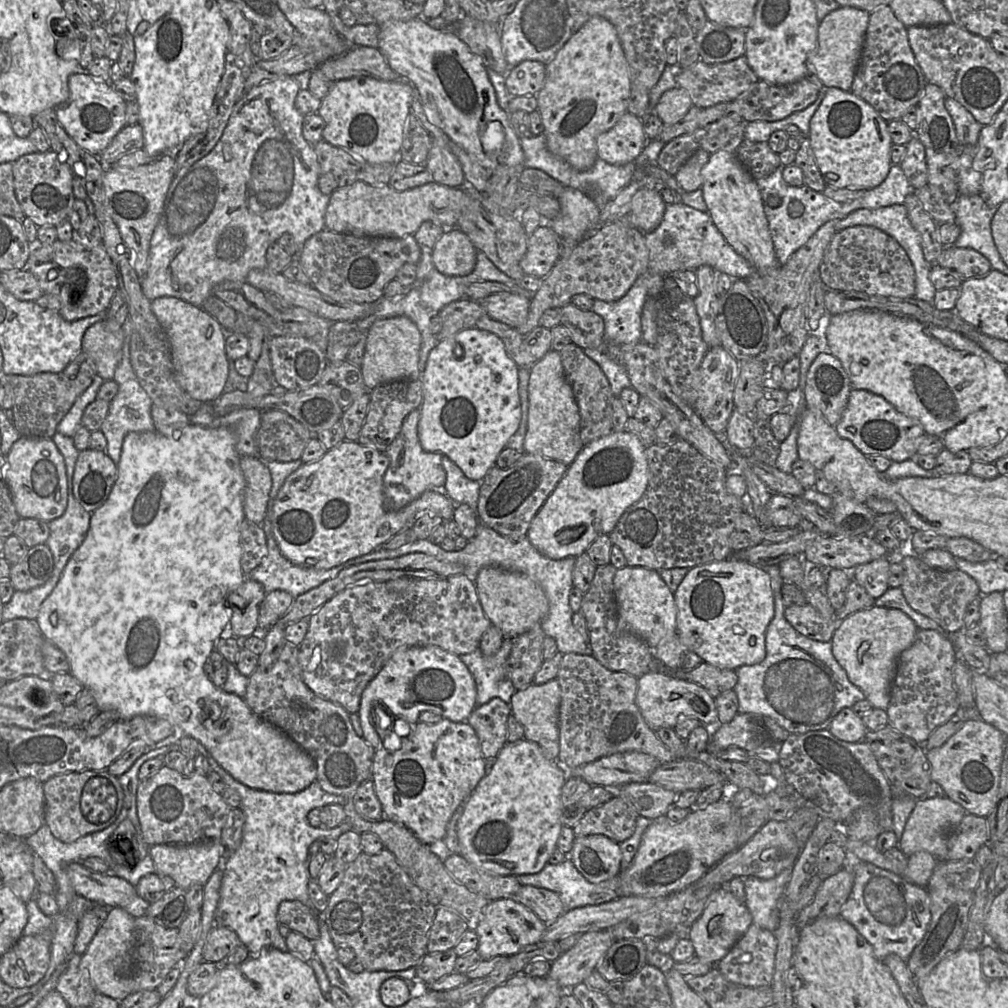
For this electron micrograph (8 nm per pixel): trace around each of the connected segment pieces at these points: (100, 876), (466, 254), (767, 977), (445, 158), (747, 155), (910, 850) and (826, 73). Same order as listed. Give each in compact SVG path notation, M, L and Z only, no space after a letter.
M75 862L69 863L65 871L76 894L94 904L124 907L138 896L135 886L111 872L94 872Z
M459 227L446 229L432 248L433 264L446 276L466 276L475 268L477 251Z
M751 924L716 964L724 977L746 987L771 985L777 940L768 929Z
M434 141L425 165L436 183L455 188L461 187L465 182L465 175L457 157L445 146L439 146Z
M744 140L735 155L755 180L768 177L782 165L779 154L772 151L768 141Z
M947 796L943 798L918 799L906 822L898 848L907 857L919 851L926 851L932 854L938 862L946 861L945 859L948 853L947 837L966 814L966 810L960 804Z
M840 7L819 23L816 50L809 55L808 68L813 68L825 87L851 91L864 47L870 13L855 7Z

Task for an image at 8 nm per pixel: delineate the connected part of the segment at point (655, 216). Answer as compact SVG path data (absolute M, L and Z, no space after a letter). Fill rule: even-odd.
M642 186L632 197L629 223L643 233L652 232L660 225L666 206L659 191Z

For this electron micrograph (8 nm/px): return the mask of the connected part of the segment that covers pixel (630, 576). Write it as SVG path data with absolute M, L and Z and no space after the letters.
M626 565L616 571L613 587L620 625L644 640L651 649L676 635L677 607L674 594L658 571Z

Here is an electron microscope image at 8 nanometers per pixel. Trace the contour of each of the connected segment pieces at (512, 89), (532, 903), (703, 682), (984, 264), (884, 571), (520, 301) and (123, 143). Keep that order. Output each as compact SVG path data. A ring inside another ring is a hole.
M524 60L510 69L505 86L510 96L536 95L542 89L545 78L545 64Z
M521 885L514 898L546 925L553 923L567 911L558 894L545 888Z
M702 662L692 670L679 671L679 673L669 671L669 673L701 685L713 698L732 690L738 681L735 670L719 669L706 662Z
M945 246L935 264L954 270L963 280L985 276L992 269L989 260L980 252L955 246Z
M889 556L858 565L850 571L851 579L863 586L871 597L877 599L889 588L891 560L892 557Z
M499 293L477 302L481 302L492 319L512 328L518 328L528 317L531 298L518 294Z
M140 123L125 125L113 138L111 143L98 155L105 166L113 166L123 155L144 147L143 128Z

